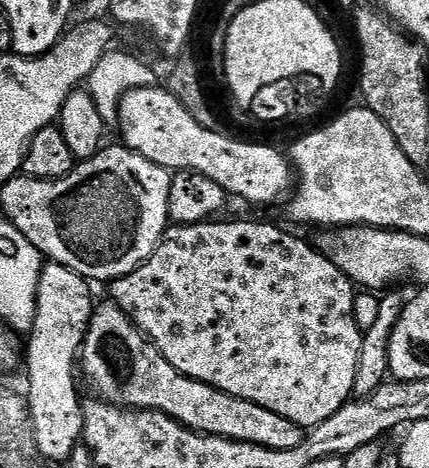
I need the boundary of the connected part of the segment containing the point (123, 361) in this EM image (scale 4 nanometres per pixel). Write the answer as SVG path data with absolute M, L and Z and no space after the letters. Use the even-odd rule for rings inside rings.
M114 302L100 303L96 307L95 312L91 315L91 325L87 331L87 336L83 340L81 349L81 372L87 375L87 380L91 383L91 388L96 397L105 400L109 404L115 404L119 408L134 408L144 412L160 412L169 418L173 418L178 424L183 424L186 428L190 428L193 432L201 432L205 436L220 436L221 438L229 438L230 440L240 440L241 442L253 442L257 446L265 446L273 450L293 450L293 446L301 446L305 435L304 429L298 428L293 422L289 422L289 418L281 418L281 414L273 414L273 410L265 410L265 406L257 406L253 402L249 402L245 398L233 398L233 394L225 394L221 390L217 390L213 386L209 386L205 382L197 382L193 378L189 378L185 374L181 374L181 370L177 370L177 366L169 366L166 358L159 353L157 346L148 340L147 335L135 324L131 317L127 316L118 308Z

